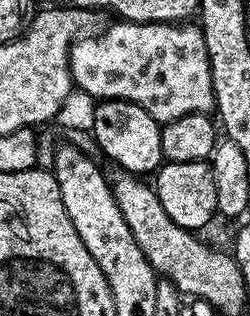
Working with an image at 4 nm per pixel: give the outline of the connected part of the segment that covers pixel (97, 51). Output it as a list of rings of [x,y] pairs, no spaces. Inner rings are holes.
[[[113,22],[106,32],[101,32],[98,36],[82,35],[73,41],[69,48],[69,73],[73,75],[73,83],[78,89],[82,88],[89,96],[94,96],[94,101],[102,100],[126,100],[127,102],[135,102],[139,106],[143,106],[143,110],[147,110],[147,114],[151,114],[158,122],[166,120],[174,120],[180,116],[186,116],[192,112],[209,114],[214,111],[213,102],[213,75],[211,74],[211,62],[207,54],[207,42],[205,36],[201,32],[200,27],[193,22],[174,22],[172,24],[135,24],[132,22]]]

